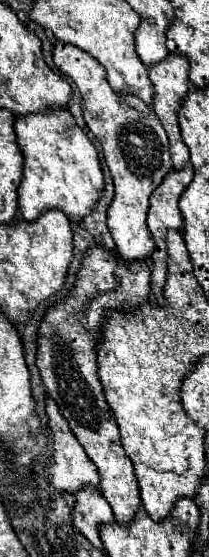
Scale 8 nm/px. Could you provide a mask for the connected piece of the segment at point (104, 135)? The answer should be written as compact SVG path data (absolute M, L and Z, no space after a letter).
M58 40L52 50L52 60L56 68L62 74L70 76L78 86L82 96L80 106L84 120L94 132L94 136L100 140L104 162L110 168L114 180L114 198L108 206L108 226L116 248L126 262L148 260L154 250L154 242L146 226L148 198L156 190L156 186L160 186L162 178L172 170L168 136L162 124L158 122L154 110L138 96L114 94L106 80L104 66L88 52Z

